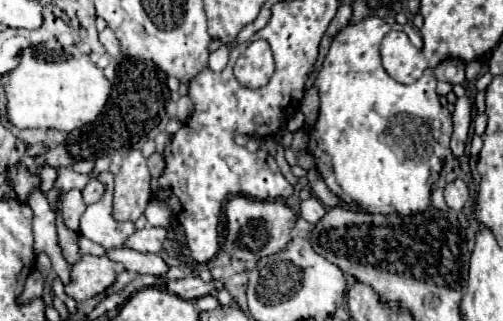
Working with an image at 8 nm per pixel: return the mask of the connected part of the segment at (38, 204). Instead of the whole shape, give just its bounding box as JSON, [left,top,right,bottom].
[29,190,69,282]

